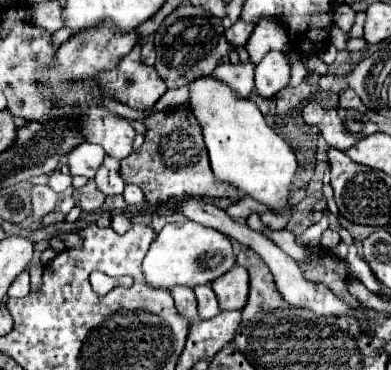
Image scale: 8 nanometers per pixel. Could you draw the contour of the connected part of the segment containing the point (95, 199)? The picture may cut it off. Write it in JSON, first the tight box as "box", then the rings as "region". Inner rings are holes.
{"box":[73,181,105,213],"region":[[[89,181],[85,187],[79,187],[79,189],[73,191],[73,199],[75,199],[77,207],[91,213],[105,201],[105,195],[95,187],[93,181]]]}

